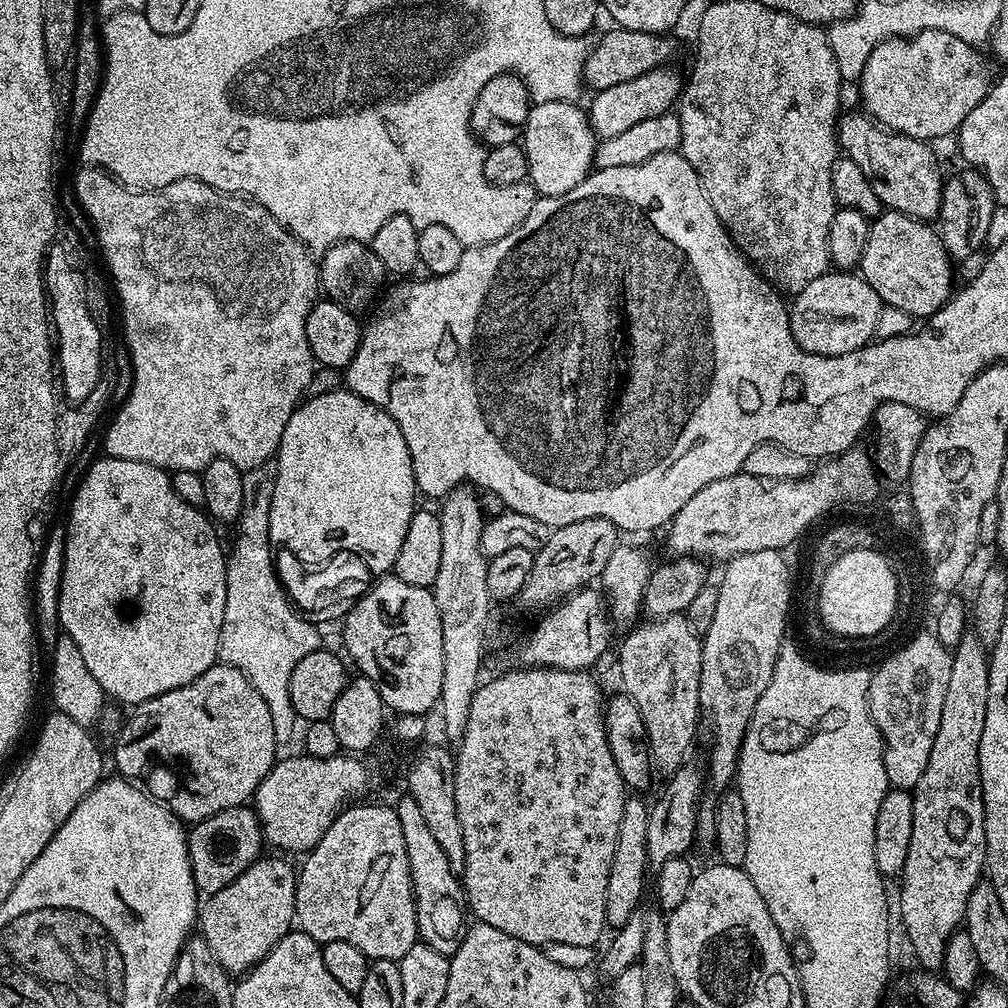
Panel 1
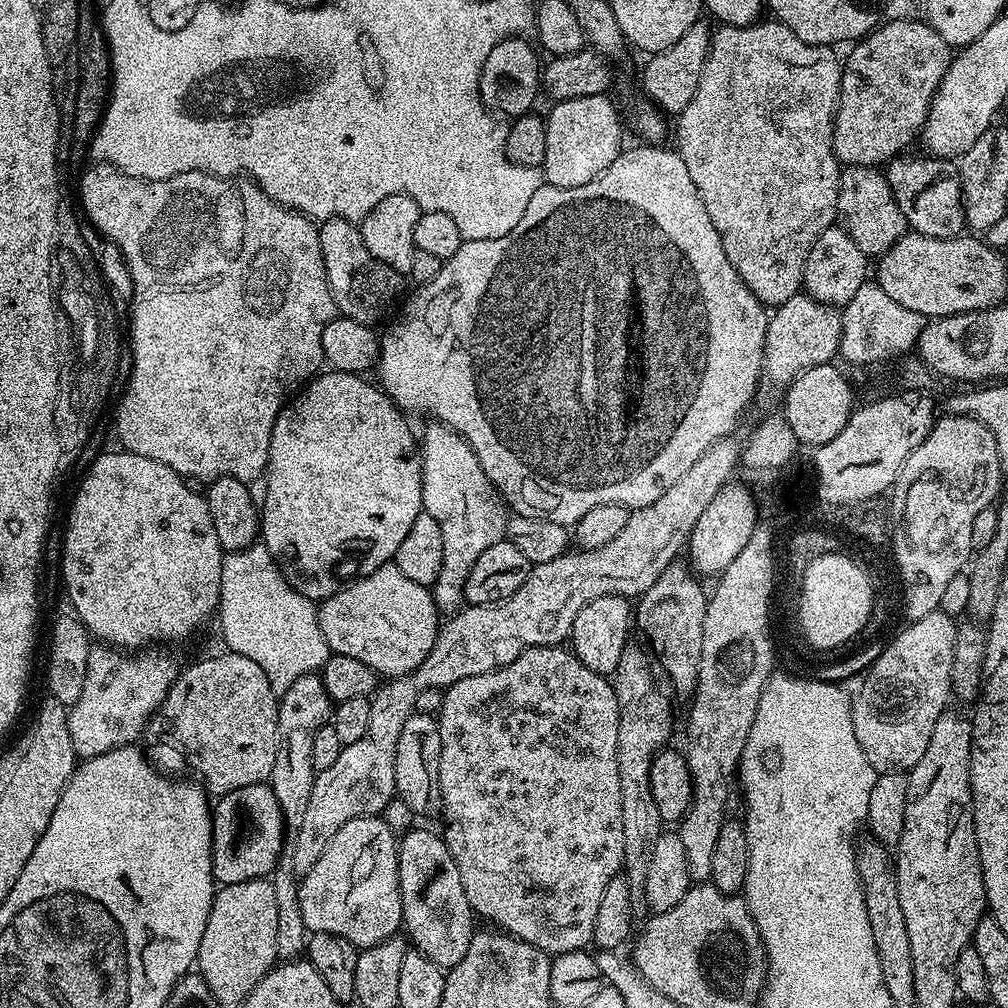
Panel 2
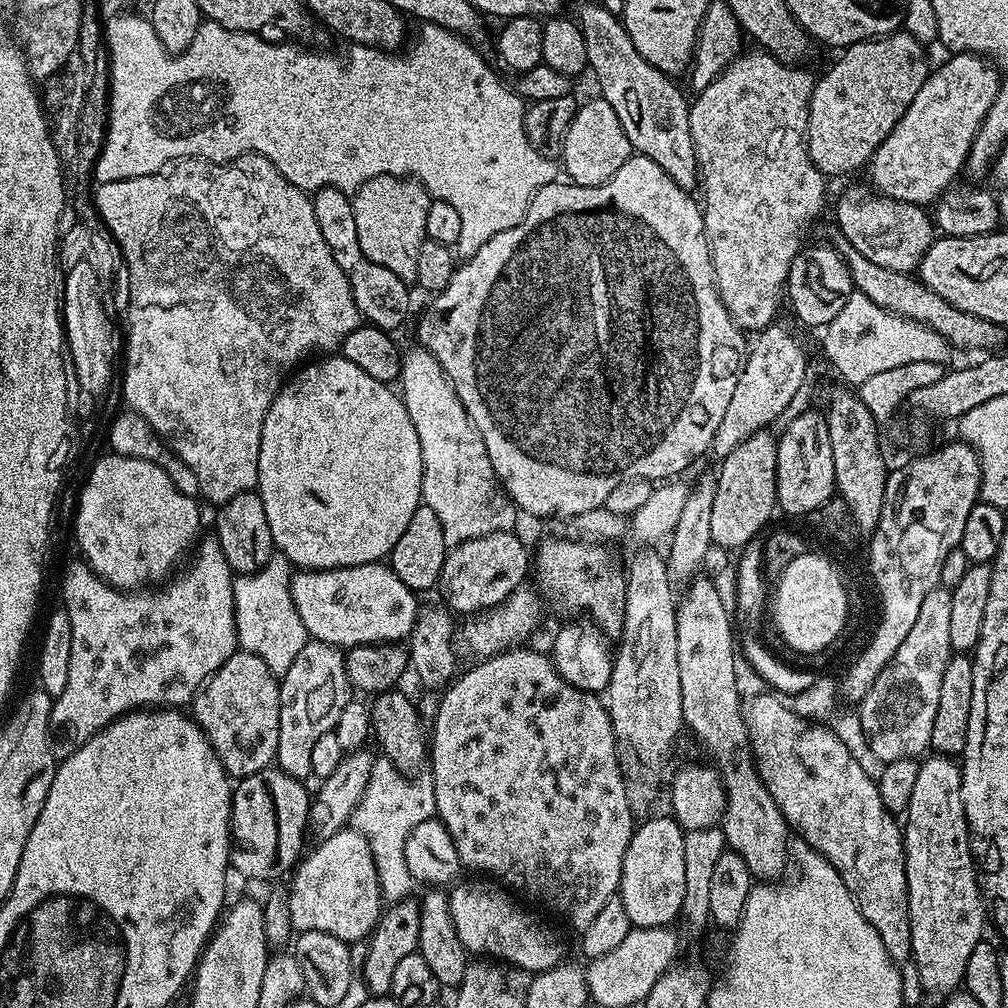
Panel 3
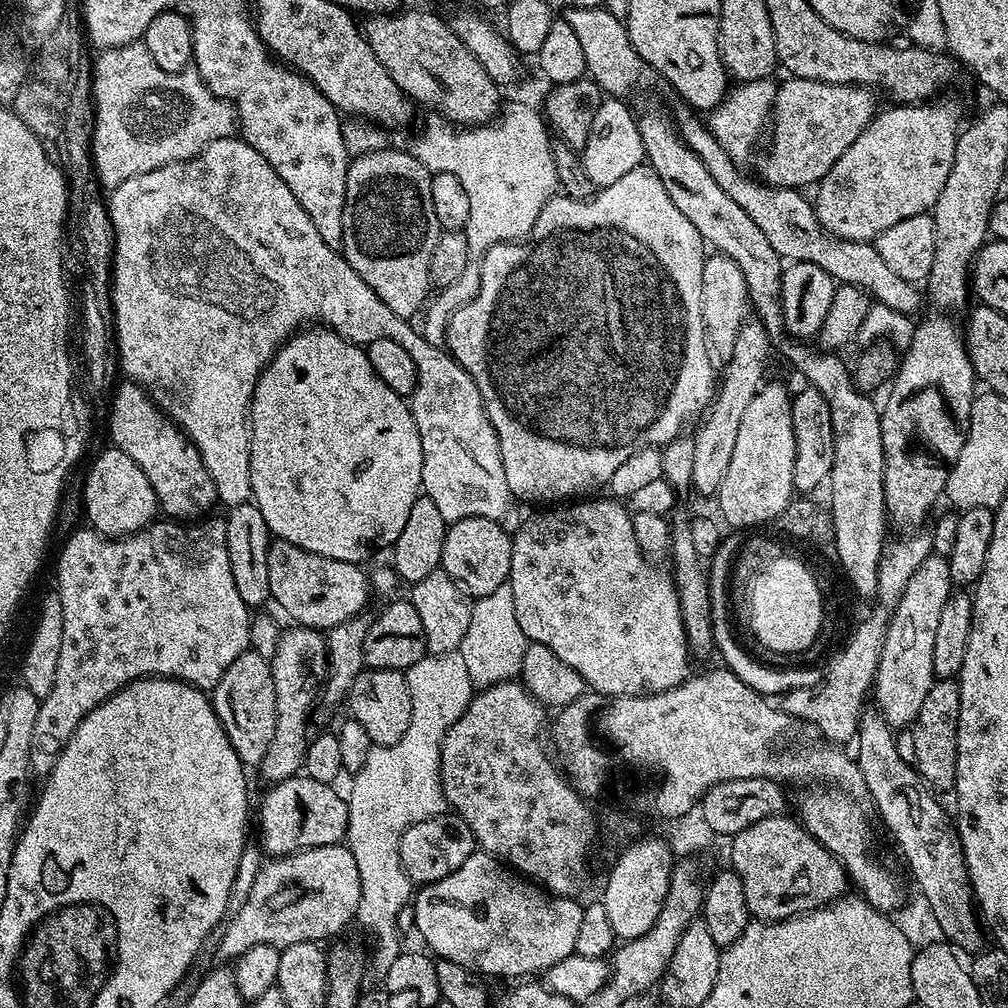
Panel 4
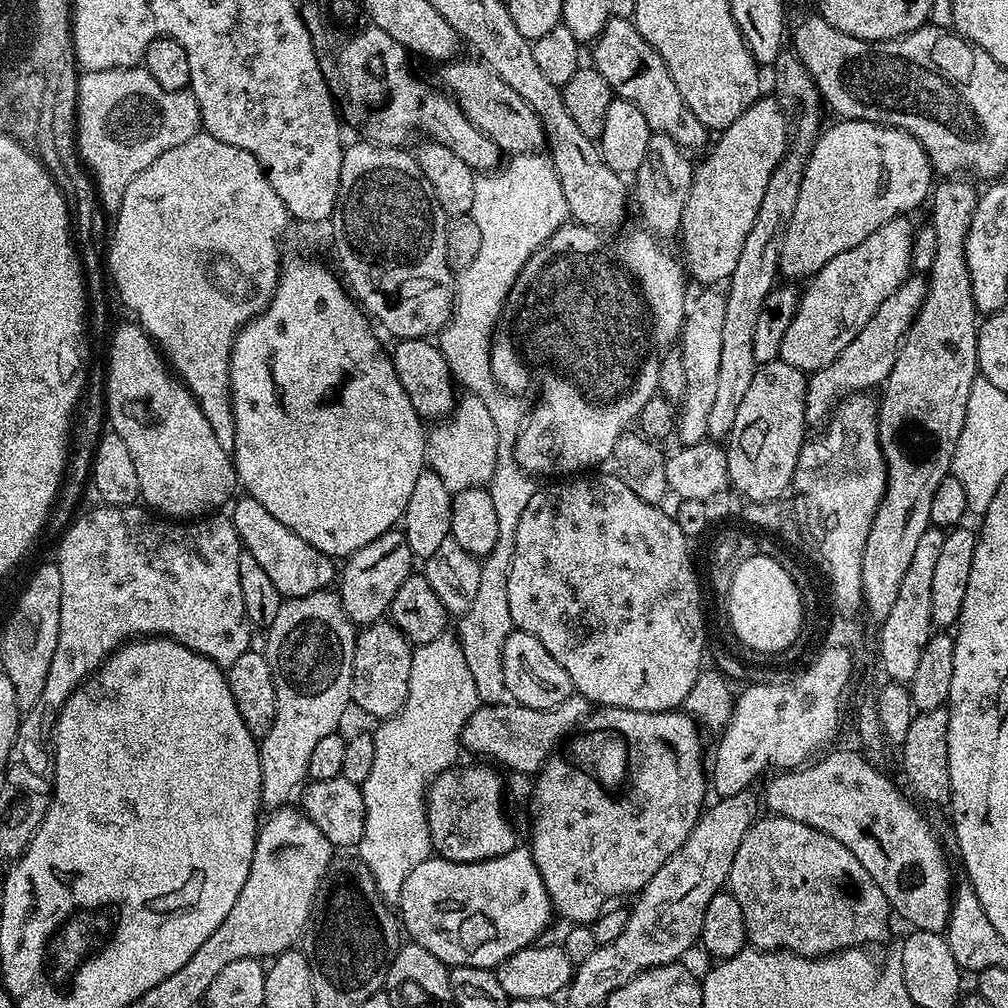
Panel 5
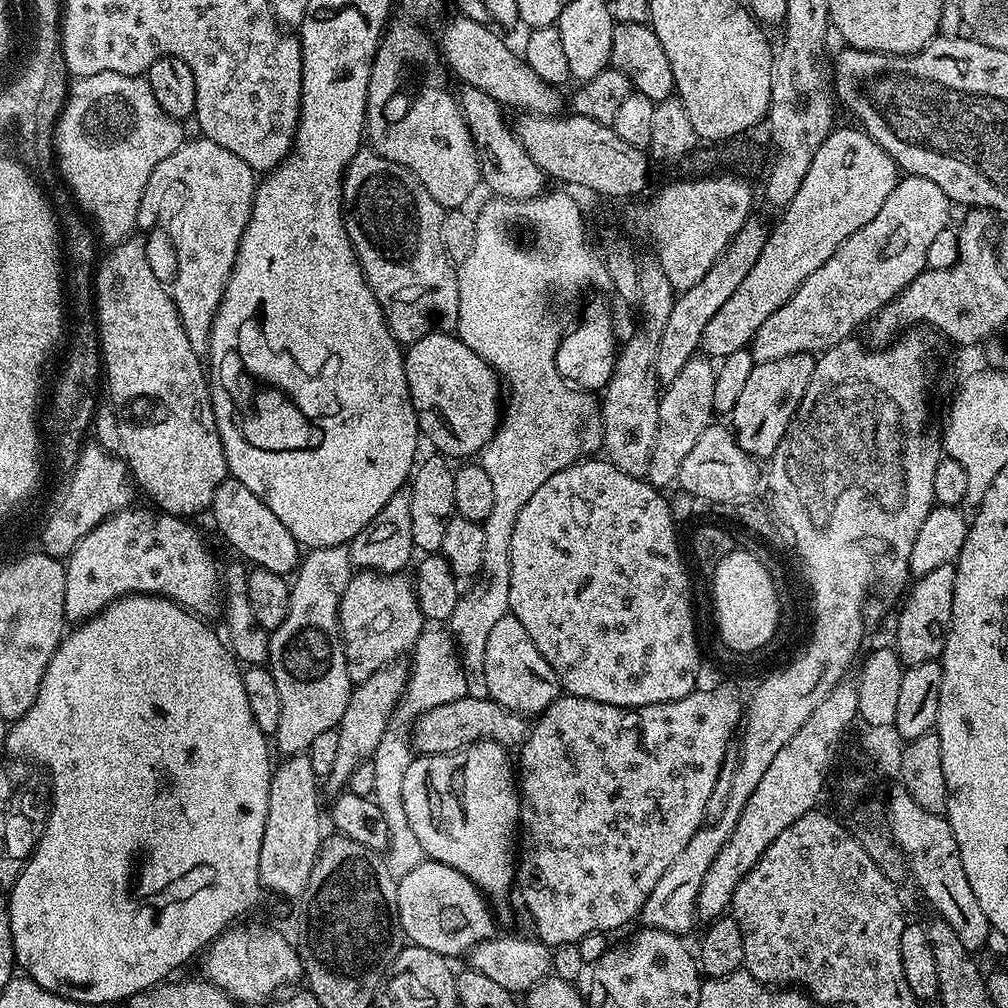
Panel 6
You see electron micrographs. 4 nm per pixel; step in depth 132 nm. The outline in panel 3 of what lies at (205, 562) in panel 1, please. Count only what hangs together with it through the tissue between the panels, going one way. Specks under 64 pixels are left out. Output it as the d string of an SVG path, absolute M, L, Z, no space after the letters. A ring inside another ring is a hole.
M107 455L89 470L88 481L80 492L80 505L76 508L76 544L84 555L81 556L83 563L111 588L140 590L145 586L159 585L197 543L201 535L200 508L196 505L197 501L182 494L182 490L174 486L170 474L166 474L166 470L154 462L129 456Z

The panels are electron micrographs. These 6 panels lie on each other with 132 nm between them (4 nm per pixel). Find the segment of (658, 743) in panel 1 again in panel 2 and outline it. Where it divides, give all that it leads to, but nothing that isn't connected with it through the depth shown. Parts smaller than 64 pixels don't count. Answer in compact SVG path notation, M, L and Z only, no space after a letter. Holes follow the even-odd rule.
M684 562L666 566L654 584L639 597L638 603L634 608L634 624L637 629L644 631L645 638L652 643L650 652L658 661L662 676L664 671L663 679L672 683L673 693L676 691L680 696L691 697L699 678L702 626L708 604L708 600L702 596L702 586L697 573Z

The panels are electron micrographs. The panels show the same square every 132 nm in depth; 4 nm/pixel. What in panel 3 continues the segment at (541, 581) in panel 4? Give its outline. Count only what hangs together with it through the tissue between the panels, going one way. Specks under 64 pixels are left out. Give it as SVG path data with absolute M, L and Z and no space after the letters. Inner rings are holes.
M555 539L544 540L534 548L534 584L539 595L545 601L550 600L560 612L589 612L605 636L619 637L624 628L626 606L625 569L616 566L605 545Z

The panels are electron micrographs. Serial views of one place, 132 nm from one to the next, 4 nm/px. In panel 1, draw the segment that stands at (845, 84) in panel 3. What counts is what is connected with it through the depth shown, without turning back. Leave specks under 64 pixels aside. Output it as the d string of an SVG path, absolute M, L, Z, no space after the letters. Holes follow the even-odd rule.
M922 30L913 36L892 36L866 58L858 87L863 111L881 128L929 142L940 134L959 133L962 122L994 83L979 47L946 34Z

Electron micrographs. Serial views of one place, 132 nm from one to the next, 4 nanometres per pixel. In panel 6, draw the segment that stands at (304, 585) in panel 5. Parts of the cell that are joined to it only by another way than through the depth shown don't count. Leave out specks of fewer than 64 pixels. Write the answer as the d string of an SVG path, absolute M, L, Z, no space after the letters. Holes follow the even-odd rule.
M226 478L221 482L218 490L214 490L211 516L213 522L216 523L217 530L224 535L225 542L238 555L245 556L245 558L240 558L247 561L249 565L281 574L295 573L302 559L301 545L296 543L290 530L286 530L286 526L278 522L274 510L270 510L270 506L266 506L266 502L258 498L258 494L246 490L242 482L234 478Z

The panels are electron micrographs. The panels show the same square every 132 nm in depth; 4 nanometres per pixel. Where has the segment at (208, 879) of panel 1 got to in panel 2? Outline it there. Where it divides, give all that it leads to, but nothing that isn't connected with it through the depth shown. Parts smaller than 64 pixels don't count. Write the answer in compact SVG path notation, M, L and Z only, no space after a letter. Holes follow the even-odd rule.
M271 783L242 786L242 790L230 790L230 794L215 801L212 808L212 878L217 885L271 877L276 871L276 863L280 861L283 848L284 819Z

